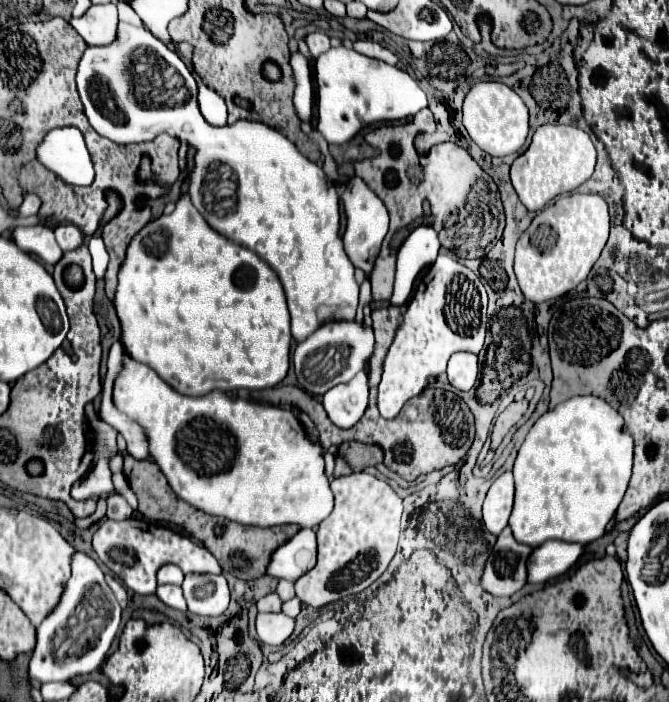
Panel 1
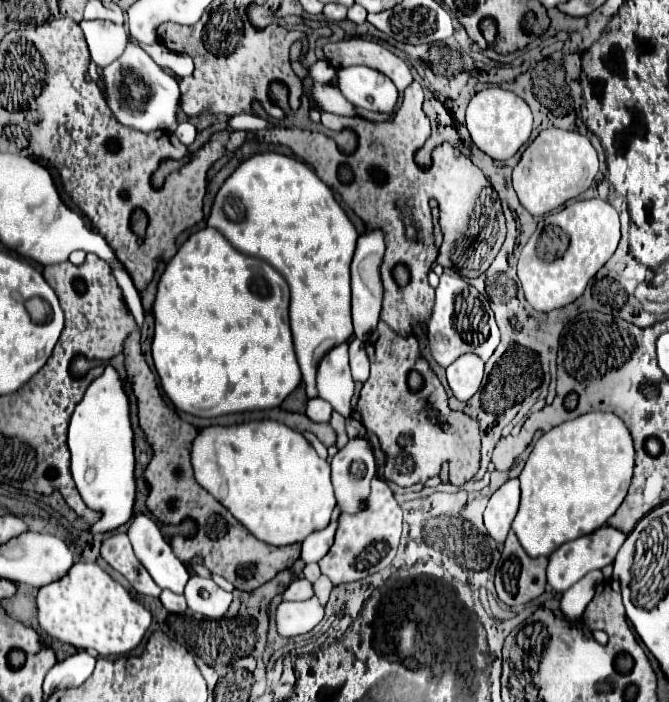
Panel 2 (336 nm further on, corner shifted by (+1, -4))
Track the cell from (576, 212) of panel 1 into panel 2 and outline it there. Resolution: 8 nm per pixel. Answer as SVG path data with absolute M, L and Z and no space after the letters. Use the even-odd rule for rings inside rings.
M598 198L578 200L572 204L566 204L558 212L542 216L538 222L538 230L530 236L530 240L524 246L520 260L518 260L518 280L524 290L526 302L538 312L550 312L550 310L556 310L556 308L562 308L562 306L574 302L578 296L582 296L586 284L594 278L594 274L614 254L618 240L620 240L618 212L608 202L598 200Z

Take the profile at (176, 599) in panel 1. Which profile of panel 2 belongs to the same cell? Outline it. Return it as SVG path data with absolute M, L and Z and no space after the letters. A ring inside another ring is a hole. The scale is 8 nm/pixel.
M162 590L160 594L160 602L164 604L164 608L168 612L176 612L176 614L182 614L186 610L186 600L182 594L174 594L170 590Z

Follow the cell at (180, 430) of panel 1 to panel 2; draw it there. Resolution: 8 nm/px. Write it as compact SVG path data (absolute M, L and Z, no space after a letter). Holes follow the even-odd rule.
M254 420L234 426L206 426L198 430L190 446L190 464L196 482L208 490L234 518L262 542L272 546L302 542L308 534L326 528L336 506L330 482L330 464L316 454L310 442L296 430L276 420Z

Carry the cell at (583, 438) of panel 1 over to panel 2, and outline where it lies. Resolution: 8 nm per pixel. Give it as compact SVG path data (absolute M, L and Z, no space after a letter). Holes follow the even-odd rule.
M588 412L580 418L562 422L554 426L550 432L542 434L534 444L524 470L520 474L520 510L512 522L512 530L516 532L524 550L536 556L550 556L563 543L584 534L598 530L622 504L634 468L634 448L632 438L624 422L616 414L608 412Z

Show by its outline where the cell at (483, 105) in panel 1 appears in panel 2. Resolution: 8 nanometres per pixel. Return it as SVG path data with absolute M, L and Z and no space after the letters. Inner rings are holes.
M498 86L478 92L466 108L466 126L472 136L472 142L494 160L512 158L520 146L530 138L532 132L532 112L526 102L520 100L514 92L502 90Z

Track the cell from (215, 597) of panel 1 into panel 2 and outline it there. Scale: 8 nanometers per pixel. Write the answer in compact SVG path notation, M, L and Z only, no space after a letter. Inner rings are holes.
M190 576L184 596L188 600L188 608L206 618L222 618L232 602L232 594L222 590L214 580L206 580L200 576Z

